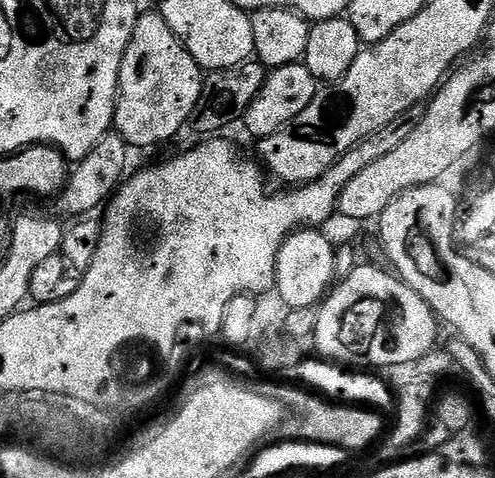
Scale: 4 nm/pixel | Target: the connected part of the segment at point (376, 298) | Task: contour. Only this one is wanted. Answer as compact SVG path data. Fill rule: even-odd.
M358 265L329 290L319 308L314 336L315 354L330 363L347 365L352 369L404 367L407 363L416 365L422 357L437 350L436 338L440 331L442 332L441 324L430 305L426 305L426 301L422 301L422 297L418 297L418 293L414 293L414 289L410 289L391 270Z

